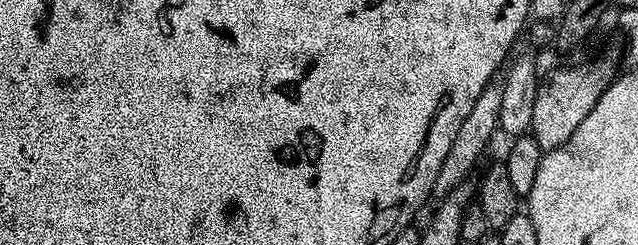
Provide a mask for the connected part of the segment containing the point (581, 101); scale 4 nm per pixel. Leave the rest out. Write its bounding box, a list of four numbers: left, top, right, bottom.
[530,47,620,152]

